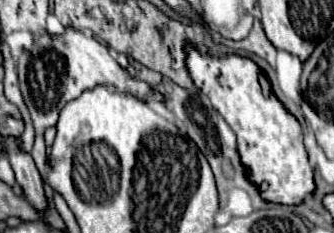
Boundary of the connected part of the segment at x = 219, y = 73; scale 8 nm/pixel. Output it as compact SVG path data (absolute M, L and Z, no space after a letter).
M188 47L188 71L192 73L194 85L210 99L212 107L220 113L220 117L224 117L224 121L236 133L240 161L246 167L246 175L248 175L250 183L254 183L258 187L260 197L264 201L272 201L272 203L278 203L278 205L300 205L300 203L304 203L304 199L314 193L316 185L314 185L314 171L310 167L308 153L304 149L300 123L296 121L296 117L292 117L282 107L282 103L274 97L272 91L264 89L266 81L262 85L262 75L260 75L260 69L256 67L256 63L252 59L238 57L238 55L228 55L228 57L222 57L222 59L202 57L196 49Z

